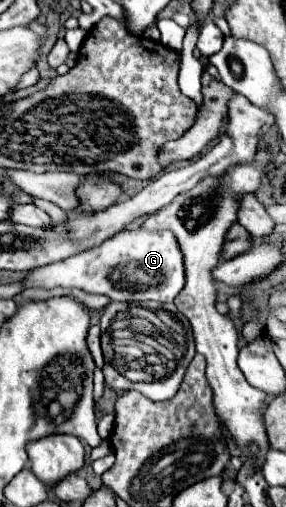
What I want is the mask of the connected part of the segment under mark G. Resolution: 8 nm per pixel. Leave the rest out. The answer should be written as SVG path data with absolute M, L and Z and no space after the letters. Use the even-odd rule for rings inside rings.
M123 229L117 235L109 237L99 247L73 255L65 261L45 265L27 273L19 283L29 289L53 289L53 287L77 287L85 293L107 295L111 301L161 301L173 303L177 293L185 285L183 257L179 245L171 231L145 231L145 229ZM119 267L119 281L117 281Z

